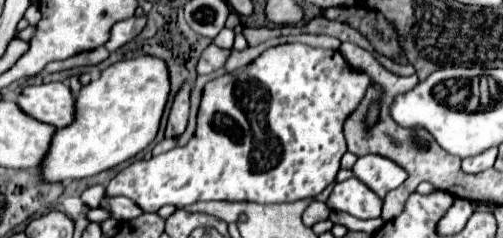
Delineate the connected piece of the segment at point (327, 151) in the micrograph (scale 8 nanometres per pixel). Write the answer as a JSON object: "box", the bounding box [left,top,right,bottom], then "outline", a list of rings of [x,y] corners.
{"box":[106,42,372,212],"outline":[[[292,42],[292,44],[280,44],[274,48],[268,48],[266,52],[262,52],[254,62],[242,66],[240,70],[228,72],[224,76],[212,78],[204,88],[202,88],[202,100],[200,100],[200,108],[198,108],[198,118],[196,118],[196,130],[194,136],[190,138],[190,142],[182,148],[172,148],[164,154],[152,156],[150,160],[136,160],[132,162],[128,168],[124,168],[122,172],[118,172],[108,188],[106,194],[108,196],[126,196],[130,198],[134,204],[138,204],[142,208],[142,212],[158,212],[164,204],[176,204],[178,208],[184,208],[188,204],[194,202],[202,202],[202,200],[228,200],[228,202],[258,202],[258,204],[266,204],[266,202],[294,202],[294,200],[304,200],[304,198],[316,198],[328,184],[334,182],[336,172],[340,170],[340,158],[346,154],[346,140],[344,140],[344,132],[342,126],[346,122],[346,118],[358,108],[358,104],[362,102],[368,86],[372,84],[372,78],[360,70],[354,70],[346,64],[346,60],[342,58],[340,52],[336,50],[324,50],[324,48],[312,48],[300,42]]]}

